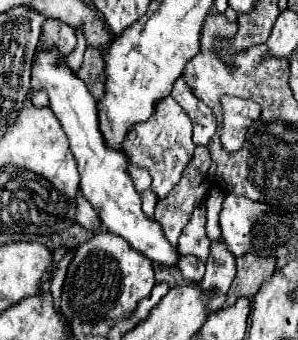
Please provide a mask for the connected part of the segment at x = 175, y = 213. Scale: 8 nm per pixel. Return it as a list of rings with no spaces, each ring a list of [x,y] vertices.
[[[197,146],[193,158],[189,160],[189,164],[187,164],[187,168],[185,168],[185,172],[183,172],[183,178],[173,186],[173,190],[171,190],[165,198],[159,198],[159,200],[157,200],[157,206],[155,206],[157,222],[163,226],[165,236],[167,236],[167,240],[169,240],[173,246],[177,246],[177,238],[181,236],[185,224],[189,222],[195,202],[201,200],[201,196],[205,196],[205,192],[207,192],[209,186],[213,184],[213,174],[209,174],[209,168],[211,168],[209,148],[207,148],[207,146],[205,146],[205,148],[203,148],[203,146]]]

